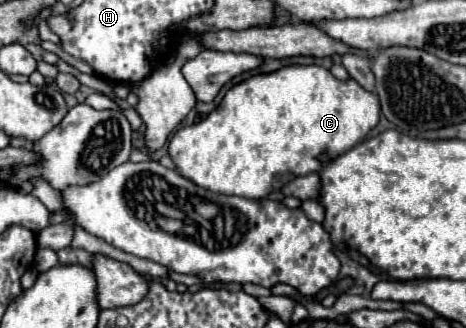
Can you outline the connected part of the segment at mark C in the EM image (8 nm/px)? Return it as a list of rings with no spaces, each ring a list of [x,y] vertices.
[[[291,65],[291,67],[283,67],[283,69],[279,69],[279,71],[275,71],[275,73],[269,73],[269,75],[251,77],[251,79],[243,81],[241,85],[235,85],[233,89],[229,89],[229,91],[225,93],[221,105],[219,105],[213,113],[209,113],[209,115],[205,117],[205,121],[195,123],[195,125],[189,125],[189,127],[179,127],[179,129],[175,131],[175,135],[173,135],[171,141],[169,141],[169,157],[171,157],[171,161],[175,163],[179,175],[183,175],[185,179],[193,181],[195,185],[199,185],[199,187],[203,187],[203,189],[207,189],[207,191],[223,193],[223,195],[237,195],[237,197],[247,197],[247,199],[263,199],[265,195],[269,195],[269,193],[281,189],[281,187],[271,187],[271,183],[273,183],[273,185],[283,185],[283,183],[295,179],[295,177],[309,175],[309,173],[317,173],[317,171],[323,167],[323,163],[317,161],[321,153],[329,151],[329,159],[335,159],[335,157],[343,155],[345,151],[349,151],[351,147],[355,147],[355,145],[357,145],[359,141],[363,141],[365,135],[377,125],[379,113],[381,113],[381,111],[379,111],[377,97],[375,97],[373,93],[365,91],[363,87],[359,87],[357,81],[351,79],[351,81],[343,83],[343,81],[335,79],[335,77],[331,75],[331,71],[327,71],[327,69],[319,67],[319,65]]]

